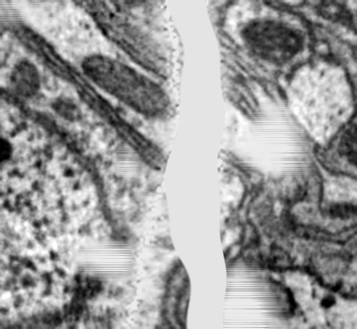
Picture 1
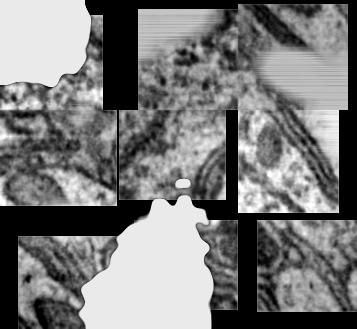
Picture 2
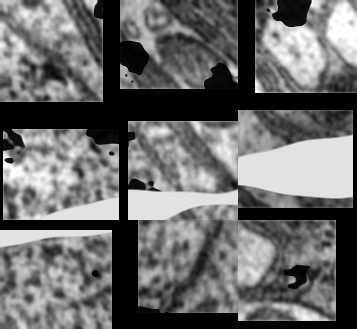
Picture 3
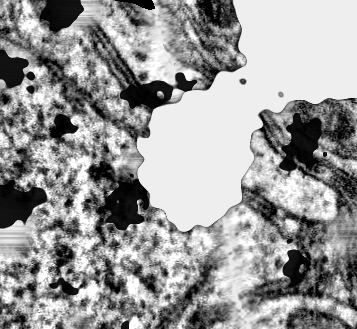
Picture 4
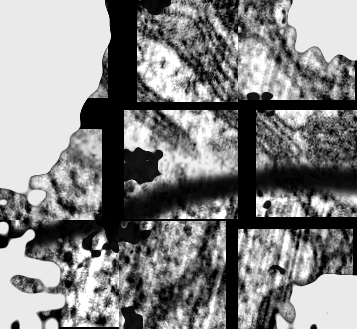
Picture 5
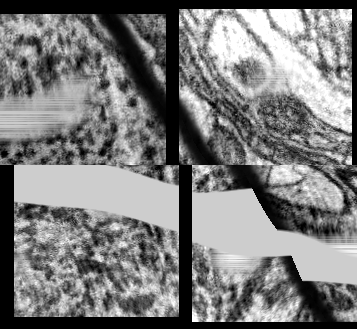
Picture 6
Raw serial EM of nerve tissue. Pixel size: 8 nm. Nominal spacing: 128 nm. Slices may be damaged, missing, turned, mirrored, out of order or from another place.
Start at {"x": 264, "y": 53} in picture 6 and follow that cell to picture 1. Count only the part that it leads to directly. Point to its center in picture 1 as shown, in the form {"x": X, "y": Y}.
{"x": 317, "y": 95}

